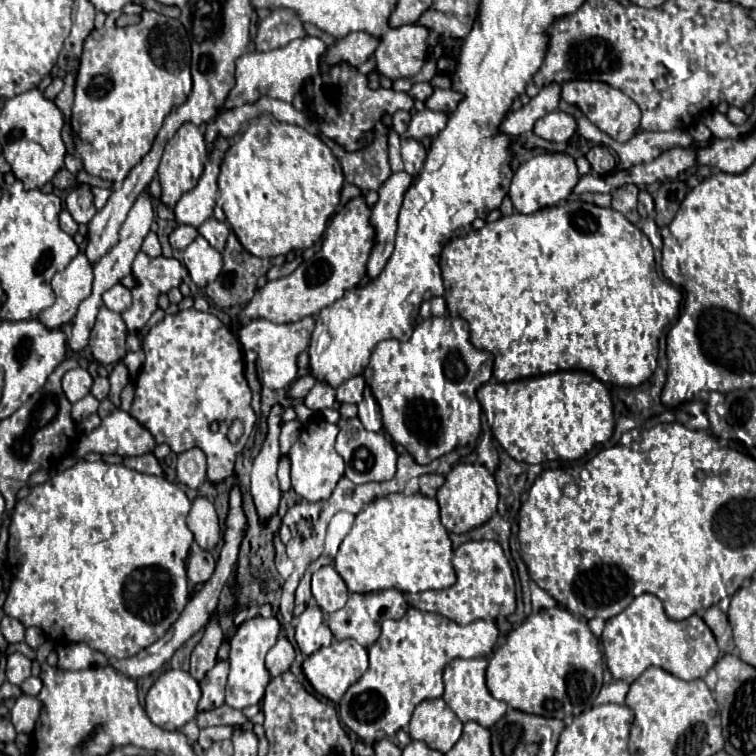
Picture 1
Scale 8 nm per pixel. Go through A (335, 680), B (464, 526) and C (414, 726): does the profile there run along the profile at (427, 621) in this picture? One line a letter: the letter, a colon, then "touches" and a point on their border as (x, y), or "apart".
A: touches (358, 678)
B: apart
C: touches (417, 704)

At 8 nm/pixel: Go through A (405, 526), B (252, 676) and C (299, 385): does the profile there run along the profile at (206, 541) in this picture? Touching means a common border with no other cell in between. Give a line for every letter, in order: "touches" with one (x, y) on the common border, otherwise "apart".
A: apart
B: apart
C: apart

